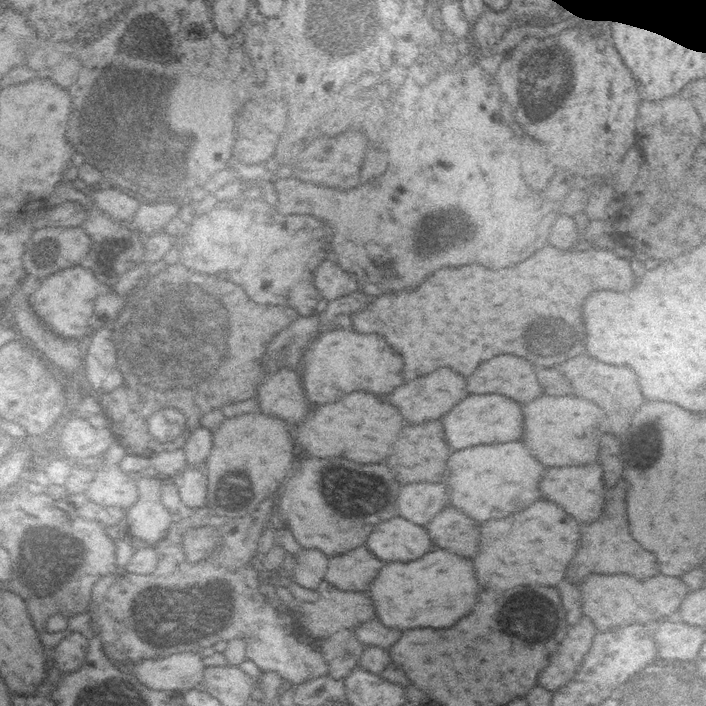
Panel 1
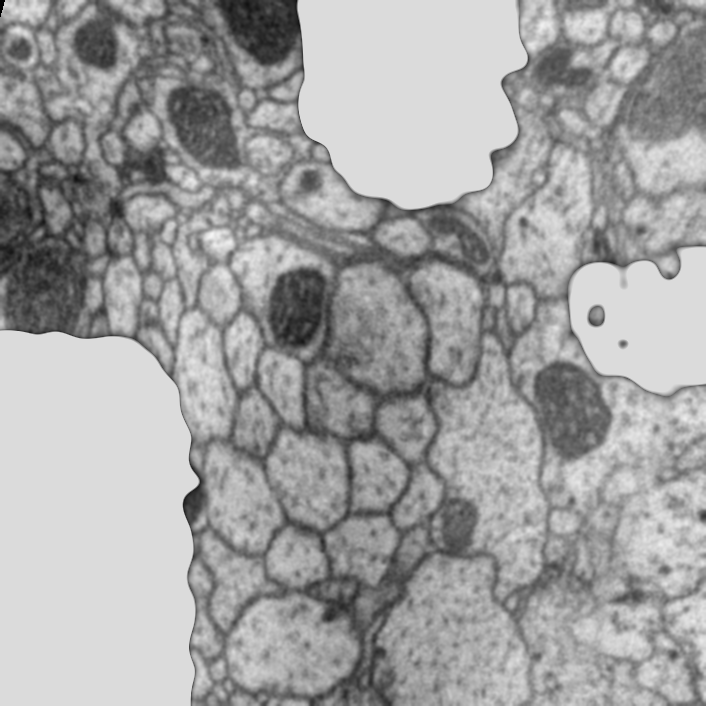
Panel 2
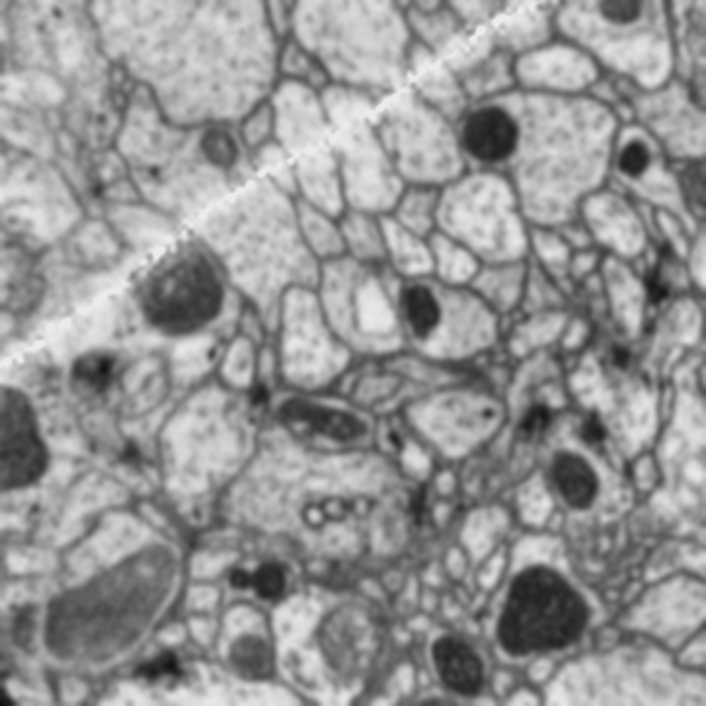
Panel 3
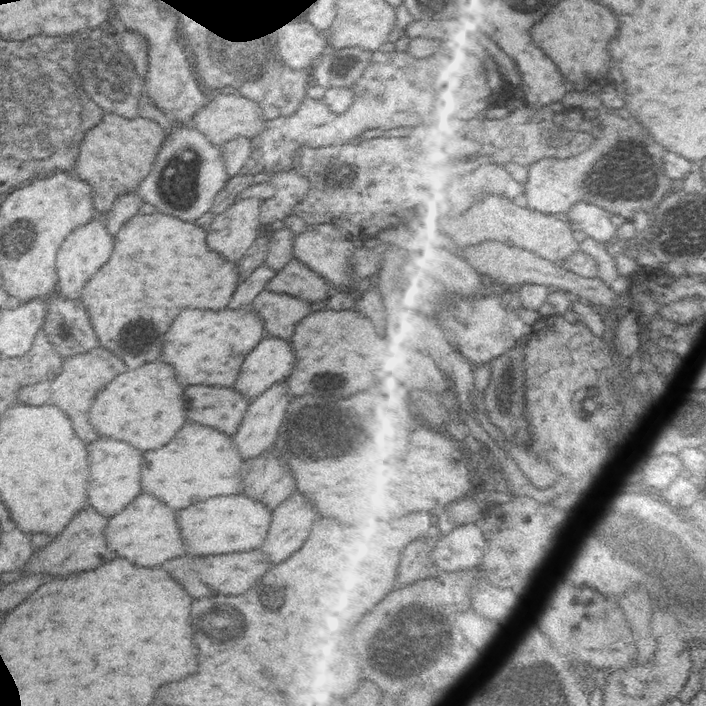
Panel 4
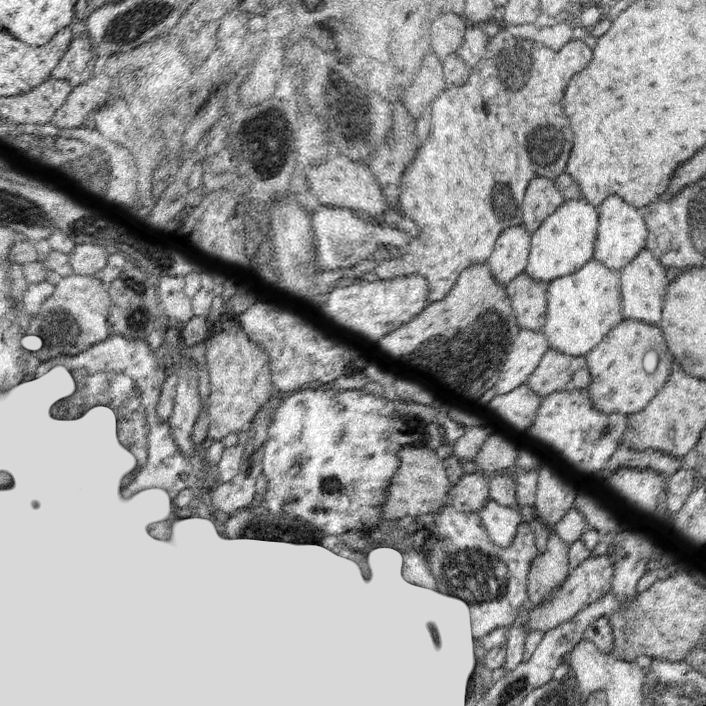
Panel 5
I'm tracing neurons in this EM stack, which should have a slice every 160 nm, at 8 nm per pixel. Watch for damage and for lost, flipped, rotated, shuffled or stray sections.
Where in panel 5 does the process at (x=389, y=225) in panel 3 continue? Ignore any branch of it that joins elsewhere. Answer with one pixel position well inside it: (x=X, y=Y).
(x=530, y=350)

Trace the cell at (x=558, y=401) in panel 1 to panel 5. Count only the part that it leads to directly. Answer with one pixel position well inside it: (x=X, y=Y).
(x=620, y=233)

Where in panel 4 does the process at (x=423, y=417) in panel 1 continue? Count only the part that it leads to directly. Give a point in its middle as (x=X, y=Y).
(x=290, y=519)

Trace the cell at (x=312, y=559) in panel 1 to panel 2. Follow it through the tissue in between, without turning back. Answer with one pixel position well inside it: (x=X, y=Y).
(x=217, y=241)

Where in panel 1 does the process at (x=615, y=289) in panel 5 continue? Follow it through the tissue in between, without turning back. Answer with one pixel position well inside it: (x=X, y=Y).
(x=494, y=482)

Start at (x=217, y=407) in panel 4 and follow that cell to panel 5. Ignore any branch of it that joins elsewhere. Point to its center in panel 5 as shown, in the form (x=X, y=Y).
(x=551, y=375)

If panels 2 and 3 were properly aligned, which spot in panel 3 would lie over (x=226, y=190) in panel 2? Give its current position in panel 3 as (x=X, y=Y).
(x=535, y=406)

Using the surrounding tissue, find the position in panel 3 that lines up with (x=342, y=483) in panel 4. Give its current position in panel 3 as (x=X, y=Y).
(x=341, y=269)

